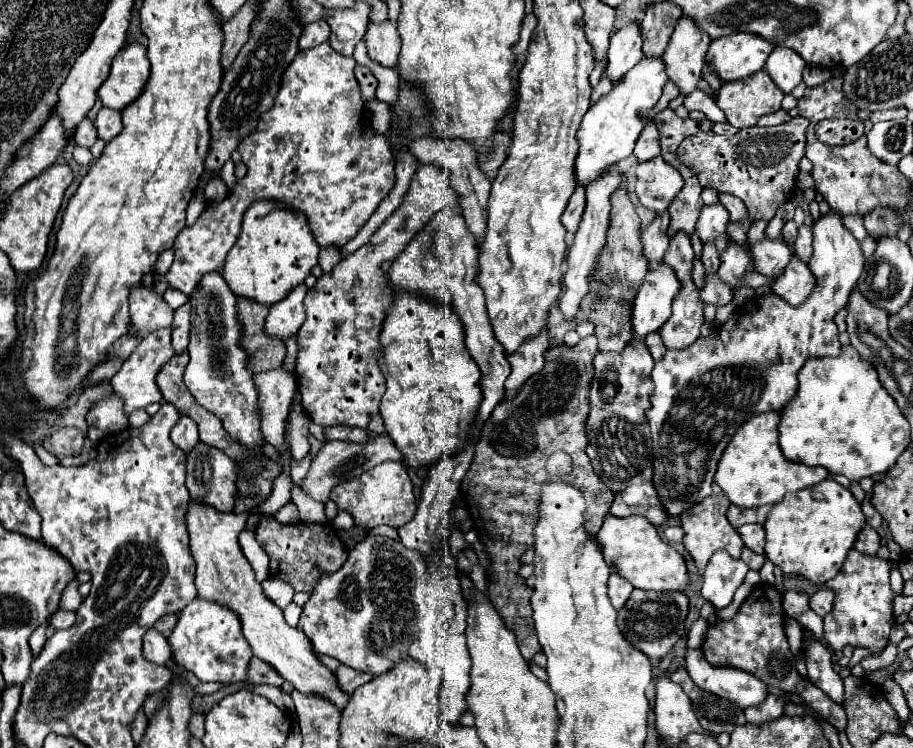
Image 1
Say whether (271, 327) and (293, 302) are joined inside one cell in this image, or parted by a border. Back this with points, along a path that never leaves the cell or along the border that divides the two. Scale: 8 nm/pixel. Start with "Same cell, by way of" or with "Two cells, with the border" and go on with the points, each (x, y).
Same cell, by way of (271, 325)

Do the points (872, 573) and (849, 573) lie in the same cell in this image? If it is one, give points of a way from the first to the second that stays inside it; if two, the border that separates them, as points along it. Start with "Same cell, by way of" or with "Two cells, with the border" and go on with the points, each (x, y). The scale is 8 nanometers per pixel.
Same cell, by way of (849, 574)

